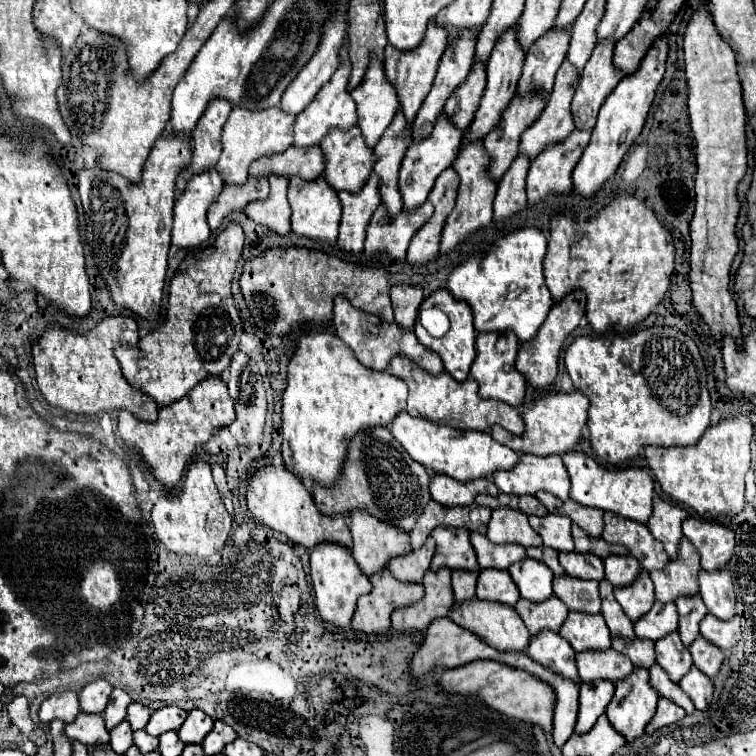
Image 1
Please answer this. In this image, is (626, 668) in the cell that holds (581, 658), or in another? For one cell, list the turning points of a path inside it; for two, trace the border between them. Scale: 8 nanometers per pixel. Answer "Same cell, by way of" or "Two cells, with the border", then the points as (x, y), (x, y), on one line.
Same cell, by way of (616, 674)

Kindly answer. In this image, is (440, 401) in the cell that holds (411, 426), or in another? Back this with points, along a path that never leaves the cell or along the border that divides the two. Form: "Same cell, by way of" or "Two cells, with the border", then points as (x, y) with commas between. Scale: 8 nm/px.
Two cells, with the border (406, 410), (414, 417), (424, 417), (424, 419), (440, 422), (441, 424), (449, 424), (449, 426), (454, 426), (458, 429), (490, 432)

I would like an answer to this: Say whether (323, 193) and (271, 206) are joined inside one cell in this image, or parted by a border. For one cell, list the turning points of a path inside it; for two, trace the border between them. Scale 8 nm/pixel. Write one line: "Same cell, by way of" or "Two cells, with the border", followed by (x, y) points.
Two cells, with the border (289, 180), (287, 196), (288, 201), (290, 202), (290, 207), (292, 208), (291, 230)

